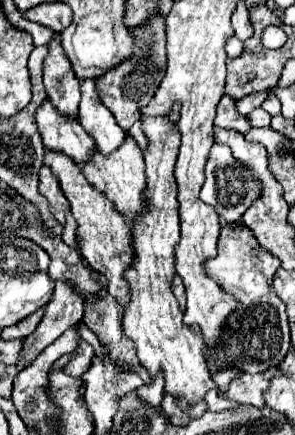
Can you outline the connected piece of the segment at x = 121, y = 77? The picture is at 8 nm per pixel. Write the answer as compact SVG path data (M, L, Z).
M152 16L148 24L140 28L132 28L132 34L140 38L136 42L136 54L132 56L130 62L122 62L116 66L116 70L110 70L108 74L96 78L96 90L100 94L102 104L112 112L116 118L116 124L124 130L128 130L138 118L140 118L140 108L146 106L154 92L158 90L164 70L166 70L166 42L164 42L164 18L162 16Z

